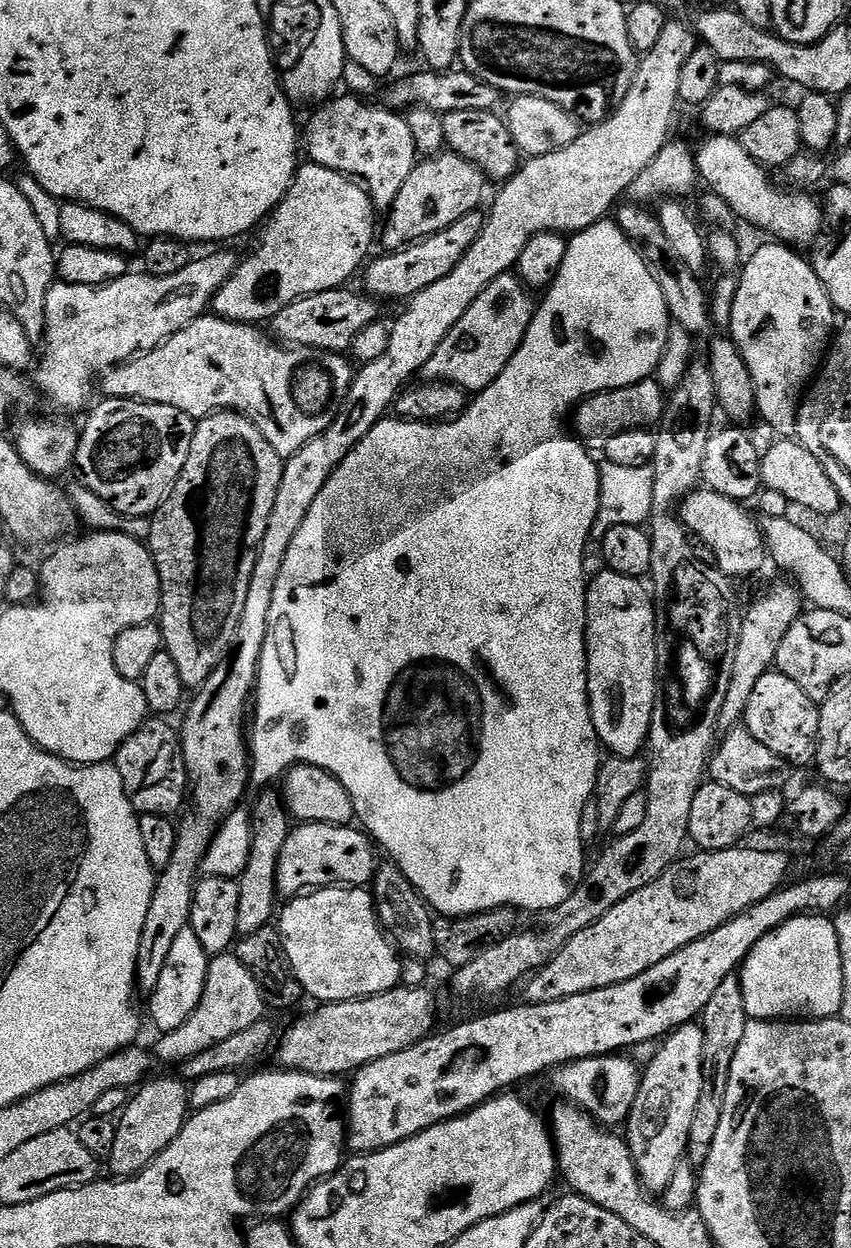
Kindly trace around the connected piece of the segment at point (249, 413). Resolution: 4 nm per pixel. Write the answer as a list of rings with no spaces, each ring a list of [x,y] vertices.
[[[215,314],[199,316],[154,351],[126,360],[103,373],[103,395],[114,400],[143,400],[145,404],[174,406],[174,410],[182,410],[197,422],[215,412],[241,412],[258,426],[258,430],[262,430],[262,434],[266,434],[266,442],[274,446],[281,458],[290,457],[332,425],[333,417],[330,412],[328,416],[328,407],[346,398],[352,385],[354,364],[347,355],[338,352],[285,347],[267,331],[260,331],[264,330],[255,324],[236,324]]]

